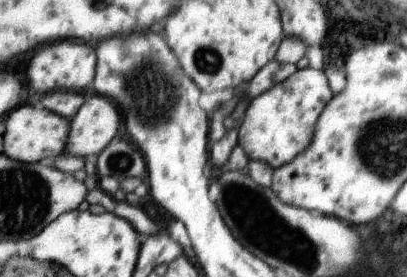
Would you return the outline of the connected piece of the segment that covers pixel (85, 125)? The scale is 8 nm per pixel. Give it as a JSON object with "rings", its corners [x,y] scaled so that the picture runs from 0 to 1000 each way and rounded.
{"rings":[[[265,347],[221,350],[179,430],[170,538],[160,560],[243,563],[287,491],[297,451],[292,383]]]}

